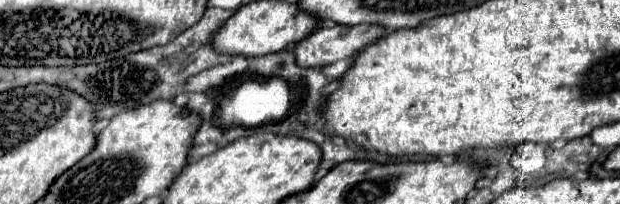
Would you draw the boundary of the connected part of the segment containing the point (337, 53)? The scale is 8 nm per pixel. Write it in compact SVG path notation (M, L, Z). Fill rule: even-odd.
M333 25L317 27L311 35L293 45L299 67L321 67L355 55L359 49L385 35L379 25Z

